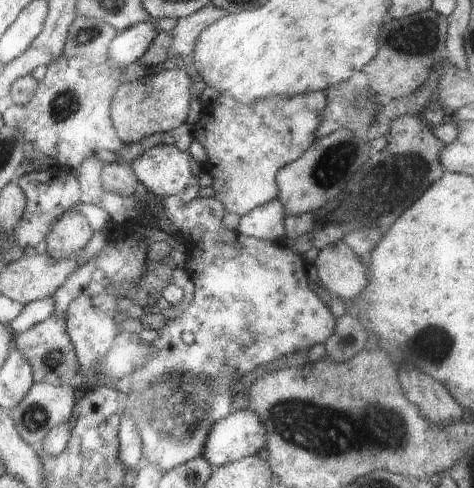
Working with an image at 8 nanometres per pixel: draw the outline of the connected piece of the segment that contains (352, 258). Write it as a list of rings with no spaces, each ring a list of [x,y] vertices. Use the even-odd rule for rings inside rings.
[[[344,241],[318,248],[312,264],[323,287],[342,300],[360,296],[368,284],[368,268]]]

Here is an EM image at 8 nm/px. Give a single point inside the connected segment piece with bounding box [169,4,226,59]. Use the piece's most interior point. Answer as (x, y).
(184, 35)

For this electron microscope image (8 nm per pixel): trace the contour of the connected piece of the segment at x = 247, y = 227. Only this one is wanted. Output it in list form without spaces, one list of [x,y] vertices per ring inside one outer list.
[[[276,198],[243,215],[236,232],[278,244],[285,239],[285,216],[284,206]]]

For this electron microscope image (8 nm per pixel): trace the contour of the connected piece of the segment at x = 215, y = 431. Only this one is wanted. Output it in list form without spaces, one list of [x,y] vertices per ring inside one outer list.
[[[236,408],[214,424],[203,457],[216,468],[258,454],[266,442],[266,430],[260,418],[249,409]]]

